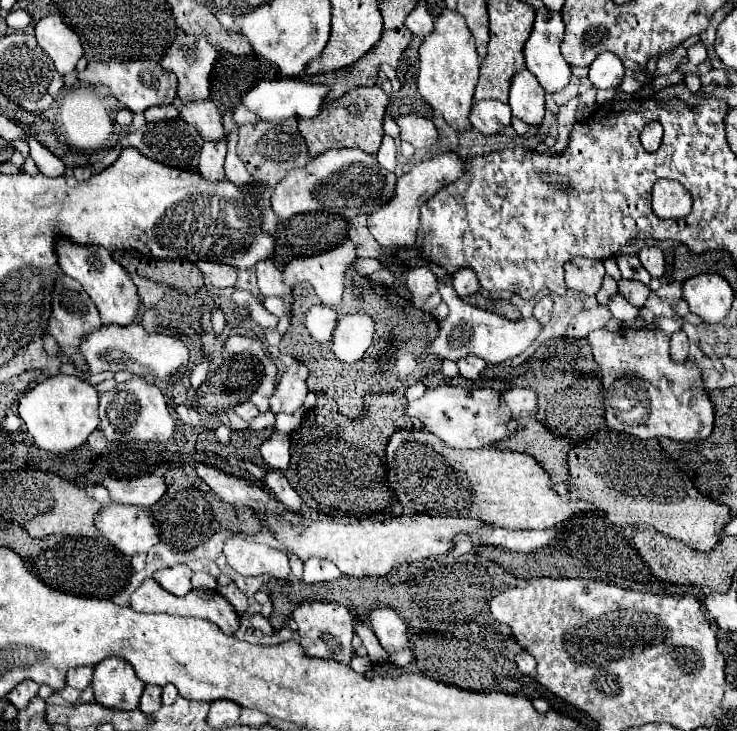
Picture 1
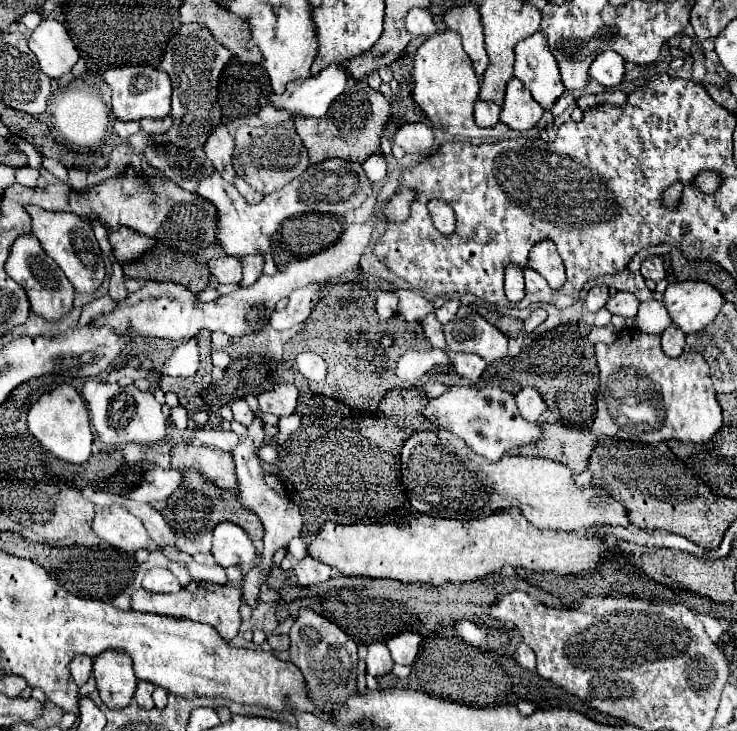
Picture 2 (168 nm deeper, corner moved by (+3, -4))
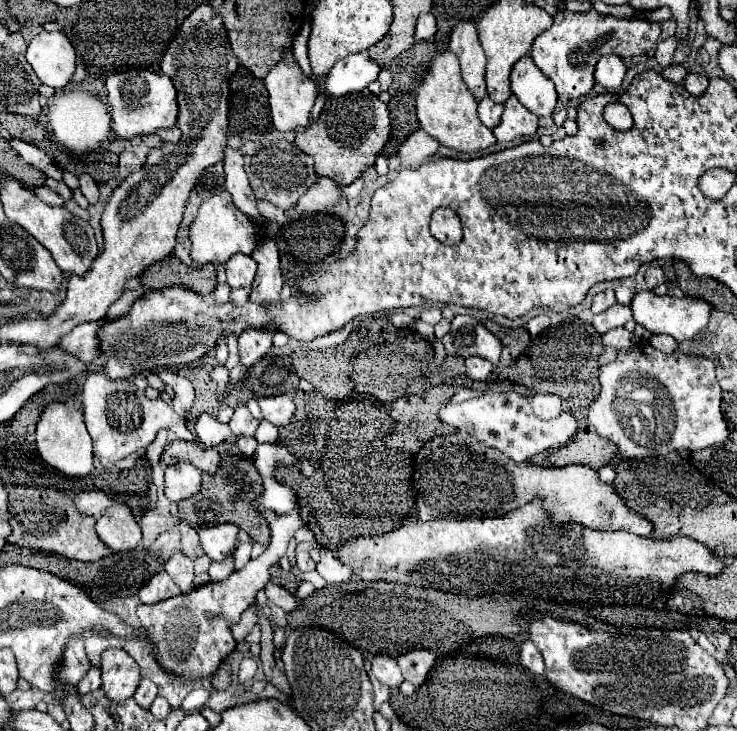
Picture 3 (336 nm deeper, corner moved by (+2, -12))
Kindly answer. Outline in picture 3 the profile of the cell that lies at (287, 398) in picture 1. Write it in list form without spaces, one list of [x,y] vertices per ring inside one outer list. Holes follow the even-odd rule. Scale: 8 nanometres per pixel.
[[[273,396],[273,398],[259,398],[259,408],[263,418],[275,426],[287,426],[295,414],[295,404],[289,396]]]

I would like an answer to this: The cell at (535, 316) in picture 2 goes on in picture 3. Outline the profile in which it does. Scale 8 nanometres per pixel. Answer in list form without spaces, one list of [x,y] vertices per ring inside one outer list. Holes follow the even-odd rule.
[[[539,314],[539,316],[535,316],[535,318],[531,318],[531,320],[527,322],[527,330],[529,330],[531,336],[537,336],[537,334],[543,332],[545,328],[549,328],[549,318],[547,318],[545,314]]]

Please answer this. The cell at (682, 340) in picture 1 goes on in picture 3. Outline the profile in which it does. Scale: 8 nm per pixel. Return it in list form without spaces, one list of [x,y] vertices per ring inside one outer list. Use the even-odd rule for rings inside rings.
[[[657,334],[657,336],[653,336],[653,338],[651,338],[651,344],[653,344],[657,350],[661,350],[663,354],[673,354],[673,352],[679,348],[679,344],[677,344],[671,336],[667,336],[667,334]]]

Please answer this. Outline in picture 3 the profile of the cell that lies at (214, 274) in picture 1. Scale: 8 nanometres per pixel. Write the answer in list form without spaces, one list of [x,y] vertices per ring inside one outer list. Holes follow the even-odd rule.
[[[235,254],[223,266],[225,266],[225,274],[227,274],[227,284],[231,288],[243,288],[243,286],[251,286],[253,284],[257,262],[251,256]]]

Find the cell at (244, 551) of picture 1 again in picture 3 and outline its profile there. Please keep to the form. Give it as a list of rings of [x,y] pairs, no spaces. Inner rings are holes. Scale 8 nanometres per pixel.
[[[221,524],[221,526],[199,530],[199,540],[205,554],[213,562],[223,562],[237,550],[239,546],[237,534],[239,534],[239,528],[235,524]]]

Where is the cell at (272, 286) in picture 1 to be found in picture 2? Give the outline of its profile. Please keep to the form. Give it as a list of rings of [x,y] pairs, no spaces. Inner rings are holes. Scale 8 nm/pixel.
[[[334,158],[334,160],[310,164],[302,176],[286,184],[282,190],[264,196],[260,204],[248,204],[244,196],[232,184],[228,184],[218,172],[204,178],[198,184],[196,194],[216,206],[218,246],[226,254],[234,254],[234,256],[260,254],[264,256],[266,262],[264,274],[276,274],[276,264],[272,260],[272,250],[270,250],[270,236],[286,218],[304,212],[330,212],[340,216],[352,208],[358,208],[372,194],[372,182],[368,182],[368,176],[360,164]]]

